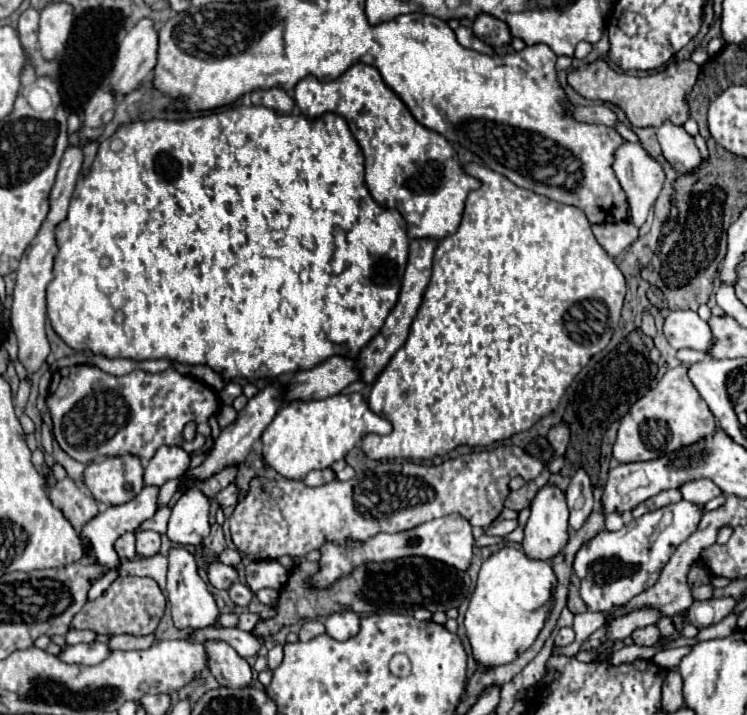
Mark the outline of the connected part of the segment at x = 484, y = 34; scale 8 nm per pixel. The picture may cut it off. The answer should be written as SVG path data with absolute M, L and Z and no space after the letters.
M489 14L477 16L473 24L473 32L477 38L491 46L505 46L511 42L511 32L505 22L499 22L497 18L491 18Z

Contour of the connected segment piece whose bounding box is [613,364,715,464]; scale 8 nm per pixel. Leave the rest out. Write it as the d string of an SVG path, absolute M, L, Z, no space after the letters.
M681 364L659 380L655 388L651 388L631 410L621 418L617 442L613 446L613 458L621 464L629 462L647 462L655 460L663 454L681 450L683 446L691 446L709 438L715 432L715 418L709 406L703 402L693 382L687 376L687 366Z

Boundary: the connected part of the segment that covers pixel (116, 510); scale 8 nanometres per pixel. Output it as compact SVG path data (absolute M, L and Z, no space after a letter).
M145 486L143 492L141 492L139 496L135 496L131 502L125 502L125 504L121 504L121 506L109 506L105 512L99 512L93 520L89 520L89 522L81 528L79 538L81 538L81 540L89 540L89 544L87 544L87 548L85 548L85 550L87 550L87 558L99 562L99 564L103 566L103 574L115 570L117 564L119 564L119 556L117 556L117 552L115 552L115 548L113 548L113 546L115 546L115 540L117 540L119 536L127 534L127 532L133 532L141 522L149 520L149 518L157 512L157 492L159 492L159 488L155 488L155 486Z

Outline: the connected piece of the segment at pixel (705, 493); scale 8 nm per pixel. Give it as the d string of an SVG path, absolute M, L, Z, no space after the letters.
M693 480L693 482L683 484L679 490L683 494L683 500L687 500L691 504L699 504L699 506L703 506L709 500L723 494L719 490L719 486L715 486L715 482L711 482L711 480Z

